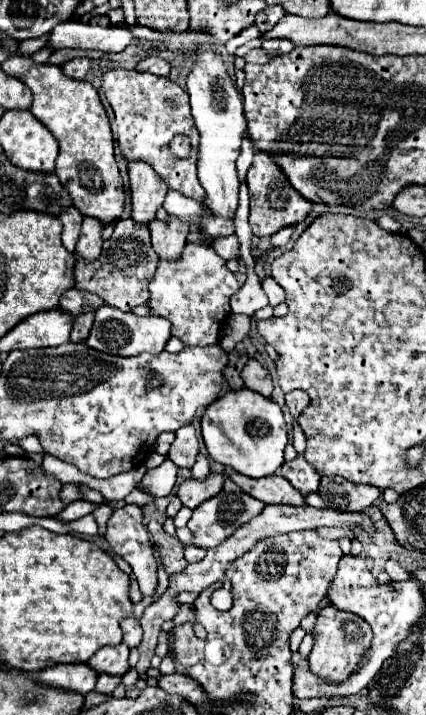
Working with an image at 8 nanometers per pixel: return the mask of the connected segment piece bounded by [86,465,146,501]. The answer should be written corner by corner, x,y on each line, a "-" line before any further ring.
138,465
132,471
116,475
112,479
94,479
94,477
88,477
86,485
90,489
100,491
106,501
120,501
120,499
124,499
140,483
140,479
144,477
144,473
146,473
146,467

